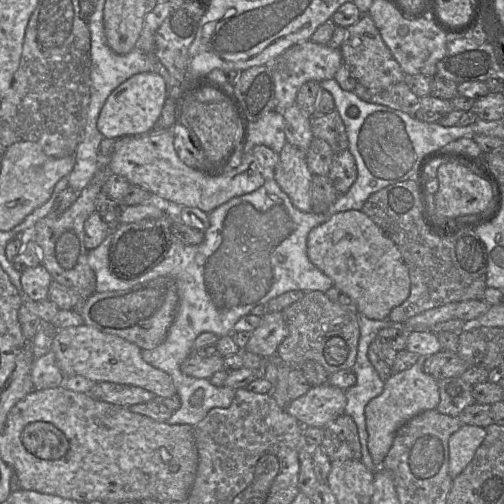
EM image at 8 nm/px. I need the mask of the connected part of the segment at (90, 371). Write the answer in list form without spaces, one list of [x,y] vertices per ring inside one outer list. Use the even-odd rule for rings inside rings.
[[[86,324],[57,329],[51,349],[64,376],[81,375],[94,383],[112,382],[136,386],[161,398],[168,398],[177,393],[172,378],[164,371],[146,363],[142,358],[142,349],[136,344]]]

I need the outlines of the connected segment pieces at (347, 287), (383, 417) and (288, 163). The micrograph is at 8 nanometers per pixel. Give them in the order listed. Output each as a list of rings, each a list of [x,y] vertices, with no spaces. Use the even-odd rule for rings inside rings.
[[[347,210],[333,214],[327,221],[313,228],[307,238],[307,254],[312,262],[320,271],[326,274],[334,283],[334,286],[346,293],[352,300],[353,307],[358,313],[363,314],[372,320],[386,320],[394,307],[401,305],[410,294],[410,277],[408,268],[404,262],[401,252],[395,243],[385,235],[385,233],[365,214],[362,210]]]
[[[422,359],[407,370],[392,373],[385,381],[383,392],[372,399],[365,407],[368,450],[373,463],[377,467],[381,467],[398,429],[418,414],[426,410],[436,410],[439,401],[438,381],[424,372]]]
[[[290,143],[279,152],[279,161],[272,175],[292,204],[300,211],[311,212],[313,174],[306,162],[306,153]]]

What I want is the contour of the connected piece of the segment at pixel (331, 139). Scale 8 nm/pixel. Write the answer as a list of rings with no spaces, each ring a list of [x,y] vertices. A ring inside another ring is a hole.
[[[337,110],[311,118],[311,130],[314,138],[326,141],[334,153],[348,149],[348,137],[345,125]]]

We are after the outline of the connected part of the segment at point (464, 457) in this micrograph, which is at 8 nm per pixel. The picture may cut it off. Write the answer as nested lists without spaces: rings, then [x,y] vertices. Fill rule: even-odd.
[[[463,424],[449,439],[448,472],[455,479],[471,462],[486,437],[486,429]]]

